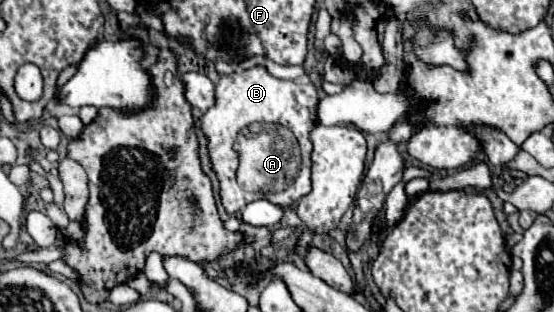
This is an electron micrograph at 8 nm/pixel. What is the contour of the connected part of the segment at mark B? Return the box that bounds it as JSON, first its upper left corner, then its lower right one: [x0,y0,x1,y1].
[202,65,318,215]

